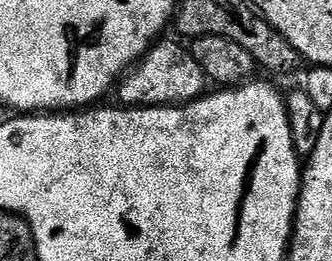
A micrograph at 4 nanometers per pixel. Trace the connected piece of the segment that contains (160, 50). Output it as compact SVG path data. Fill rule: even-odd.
M168 37L160 38L158 43L143 54L143 58L128 70L119 80L118 102L124 107L173 107L180 103L191 103L208 90L207 74L197 65L186 46L174 43Z

